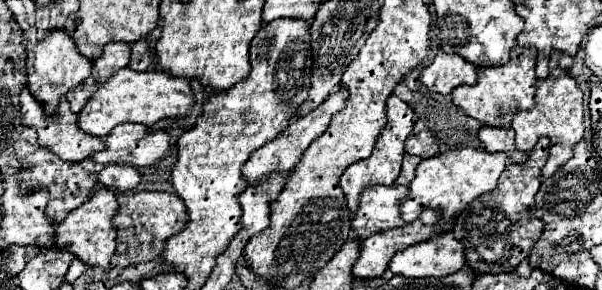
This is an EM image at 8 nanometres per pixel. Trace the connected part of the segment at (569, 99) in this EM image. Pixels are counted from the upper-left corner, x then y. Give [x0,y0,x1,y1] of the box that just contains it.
[512,54,584,178]

